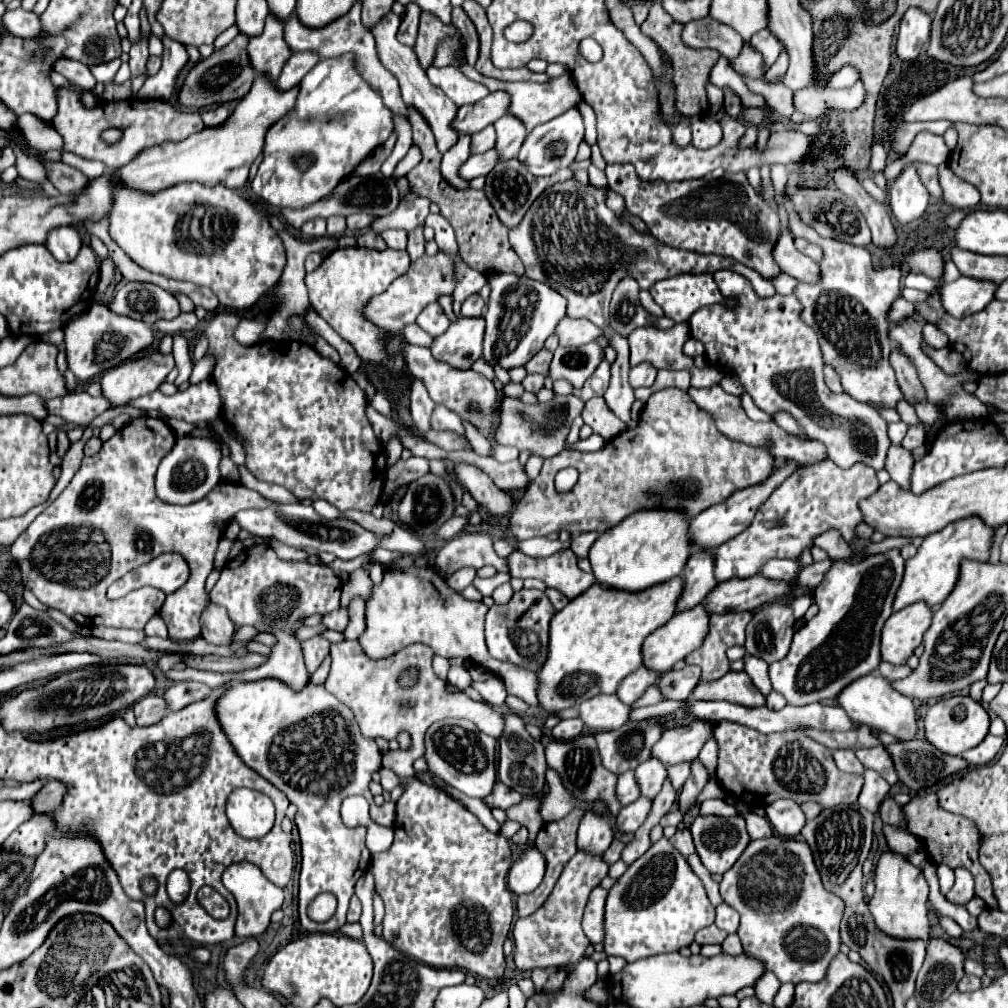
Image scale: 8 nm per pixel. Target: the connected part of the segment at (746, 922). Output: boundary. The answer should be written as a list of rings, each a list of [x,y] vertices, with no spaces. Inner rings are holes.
[[[771,836],[763,840],[751,840],[747,850],[739,856],[739,862],[721,880],[721,896],[723,900],[741,914],[739,938],[743,950],[753,958],[763,962],[767,972],[773,972],[779,982],[819,982],[825,978],[831,960],[839,954],[841,938],[839,938],[839,922],[843,916],[845,902],[827,892],[823,888],[821,876],[813,862],[813,854],[803,840]]]

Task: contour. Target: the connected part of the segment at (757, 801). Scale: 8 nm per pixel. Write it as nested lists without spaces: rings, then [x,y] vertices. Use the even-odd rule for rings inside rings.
[[[719,722],[715,724],[715,740],[719,746],[719,762],[717,762],[717,782],[725,790],[727,796],[741,800],[749,806],[769,806],[777,798],[789,798],[797,804],[801,802],[819,802],[823,808],[831,808],[837,804],[853,804],[863,786],[863,776],[843,774],[835,762],[833,752],[827,746],[815,742],[803,732],[781,732],[781,734],[761,734],[737,722]]]

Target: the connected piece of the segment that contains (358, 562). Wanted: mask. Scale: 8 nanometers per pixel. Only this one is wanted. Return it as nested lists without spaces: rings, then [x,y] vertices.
[[[374,550],[349,561],[343,561],[336,558],[332,563],[328,565],[328,567],[333,570],[338,569],[342,572],[351,574],[351,572],[354,572],[355,570],[360,568],[364,563],[370,562],[373,552]]]

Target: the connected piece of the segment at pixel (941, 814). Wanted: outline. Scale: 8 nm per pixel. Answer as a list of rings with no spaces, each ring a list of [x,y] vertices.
[[[919,794],[919,796],[911,798],[911,802],[905,804],[903,808],[893,798],[885,798],[883,804],[881,804],[881,820],[885,824],[893,824],[893,826],[899,826],[899,828],[905,828],[905,824],[907,824],[907,830],[913,836],[917,836],[919,840],[925,842],[927,852],[931,854],[933,862],[947,864],[949,868],[957,868],[957,866],[967,868],[975,878],[975,896],[985,900],[987,908],[997,908],[997,900],[995,900],[993,888],[991,888],[991,878],[989,878],[987,870],[983,870],[983,866],[977,860],[981,836],[979,836],[977,826],[971,820],[943,810],[939,806],[935,794],[923,794],[923,796]]]

